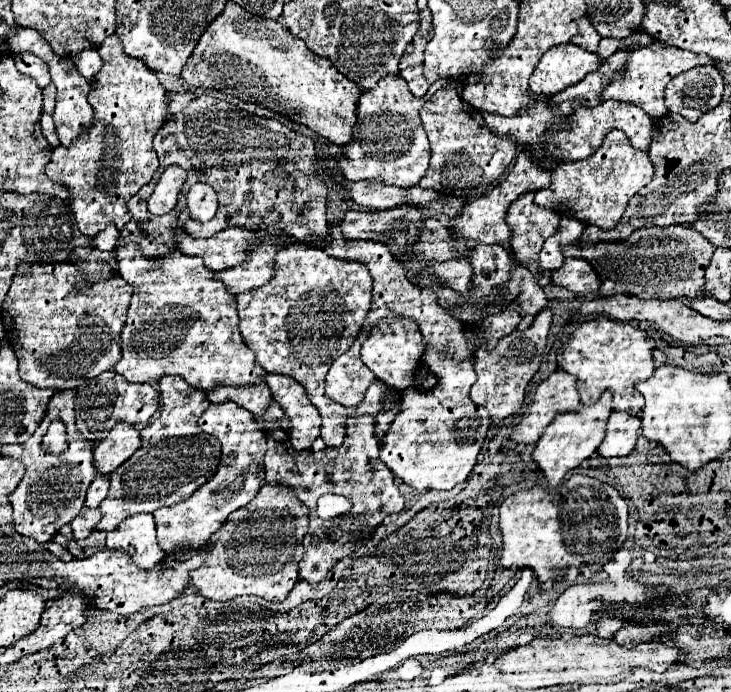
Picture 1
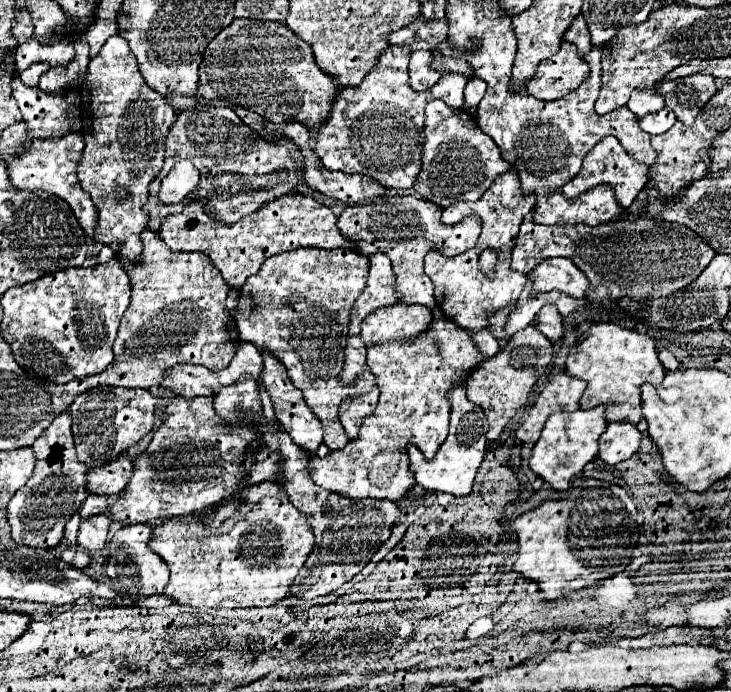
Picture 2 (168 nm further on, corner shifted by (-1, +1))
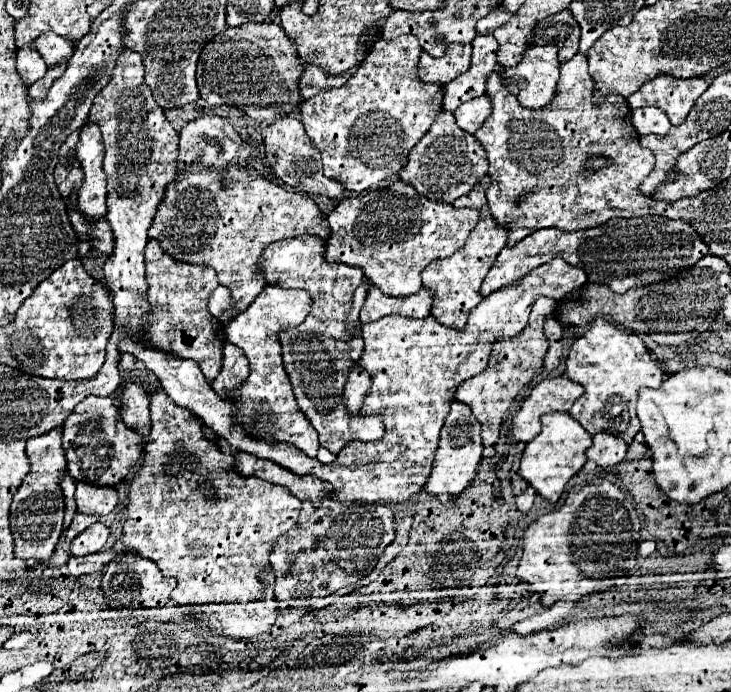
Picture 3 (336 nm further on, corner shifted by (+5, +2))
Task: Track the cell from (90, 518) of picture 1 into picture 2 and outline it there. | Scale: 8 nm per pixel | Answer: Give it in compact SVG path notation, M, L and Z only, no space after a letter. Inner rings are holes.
M105 513L93 515L91 519L83 519L81 527L79 527L77 543L83 549L87 549L87 551L99 551L99 549L103 549L105 543L107 543L109 523L111 523L111 519Z

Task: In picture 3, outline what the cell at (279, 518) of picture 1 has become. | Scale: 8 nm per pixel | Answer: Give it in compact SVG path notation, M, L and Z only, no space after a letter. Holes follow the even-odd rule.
M161 386L151 394L151 436L145 444L145 458L141 470L131 480L127 520L123 524L123 546L137 550L143 558L153 560L165 576L177 578L177 588L171 592L171 600L179 606L193 604L219 604L219 602L251 602L261 596L263 584L257 574L269 566L269 554L277 538L287 534L299 518L301 500L289 494L283 486L273 486L261 478L241 476L235 468L235 460L225 462L227 448L223 442L215 446L203 437L199 419L193 412L177 406ZM183 446L187 450L189 462L195 468L187 468L183 458ZM211 480L219 490L219 500L207 502L207 498L197 490L199 482Z

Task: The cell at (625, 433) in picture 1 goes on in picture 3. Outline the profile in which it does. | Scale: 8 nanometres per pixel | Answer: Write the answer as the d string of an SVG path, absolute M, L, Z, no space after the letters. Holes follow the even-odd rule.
M599 432L593 436L591 448L587 448L587 460L593 460L597 466L607 468L623 462L627 454L627 444L609 432Z

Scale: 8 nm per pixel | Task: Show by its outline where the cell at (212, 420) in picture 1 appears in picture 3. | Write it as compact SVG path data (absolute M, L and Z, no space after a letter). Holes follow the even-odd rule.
M225 342L223 344L223 368L221 368L221 374L211 384L213 390L235 394L239 384L247 380L247 374L249 374L249 366L247 366L247 358L243 350L239 350L231 342Z

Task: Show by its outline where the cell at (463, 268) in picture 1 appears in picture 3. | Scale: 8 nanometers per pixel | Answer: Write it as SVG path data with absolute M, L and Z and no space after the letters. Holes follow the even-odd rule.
M481 180L473 192L469 192L467 196L461 196L453 202L455 208L473 208L479 210L479 222L473 228L473 232L469 234L467 242L463 244L461 250L457 250L455 254L443 258L443 260L433 260L421 274L423 278L423 286L431 288L435 292L435 300L433 300L433 318L437 322L441 322L443 326L451 326L451 328L465 328L469 312L481 302L481 294L479 294L479 286L483 282L483 278L487 276L489 268L495 264L497 254L505 248L507 242L507 230L503 230L501 226L497 226L497 222L491 218L489 214L489 206L485 202L485 190L487 190L487 182Z

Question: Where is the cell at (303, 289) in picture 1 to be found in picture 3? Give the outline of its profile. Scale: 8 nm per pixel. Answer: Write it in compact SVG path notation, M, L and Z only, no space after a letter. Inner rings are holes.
M317 236L279 240L269 244L263 252L263 274L267 284L273 282L281 288L299 288L311 296L311 312L305 322L281 334L283 362L293 384L297 404L317 430L319 444L329 452L339 454L341 448L351 440L379 440L383 436L383 422L377 416L353 416L341 402L347 374L355 364L359 364L363 354L361 324L357 324L357 330L347 330L345 326L345 314L349 314L353 292L361 284L363 272L355 266L329 264L323 254L325 246Z

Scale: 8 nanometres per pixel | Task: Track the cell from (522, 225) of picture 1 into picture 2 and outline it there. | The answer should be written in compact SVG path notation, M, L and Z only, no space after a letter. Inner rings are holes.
M533 211L523 219L517 243L513 249L511 267L519 273L529 273L541 259L567 257L591 281L587 291L589 301L611 303L623 297L645 301L675 295L691 285L695 277L715 257L715 251L695 235L695 231L663 219L617 219L599 227L587 225L539 225L531 219Z

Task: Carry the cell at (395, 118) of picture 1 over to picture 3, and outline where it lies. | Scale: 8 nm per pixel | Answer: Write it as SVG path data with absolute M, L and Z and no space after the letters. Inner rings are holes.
M413 34L397 36L393 40L379 38L353 78L349 78L341 88L323 90L321 94L315 94L299 106L305 132L321 152L325 176L341 182L345 190L359 194L377 186L381 180L399 176L407 162L409 150L423 138L435 116L441 112L443 86L425 84L417 78L419 54L421 46Z

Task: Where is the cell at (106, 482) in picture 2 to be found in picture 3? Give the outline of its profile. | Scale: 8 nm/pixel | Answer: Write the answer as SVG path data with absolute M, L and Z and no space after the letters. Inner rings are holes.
M77 484L75 492L77 512L91 514L91 516L107 516L113 512L117 504L117 490L115 488L97 488L93 484Z

